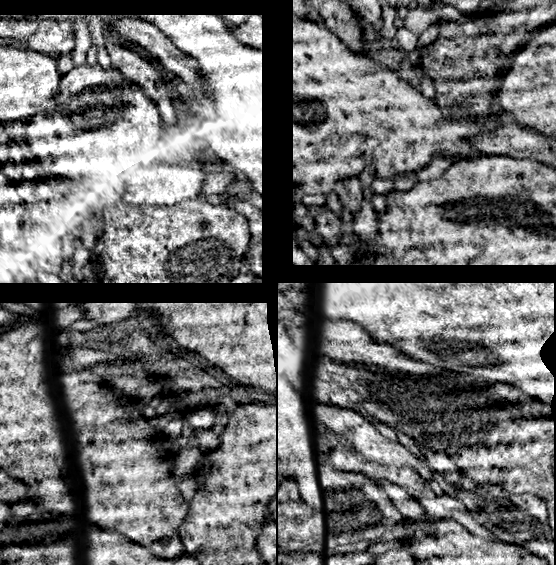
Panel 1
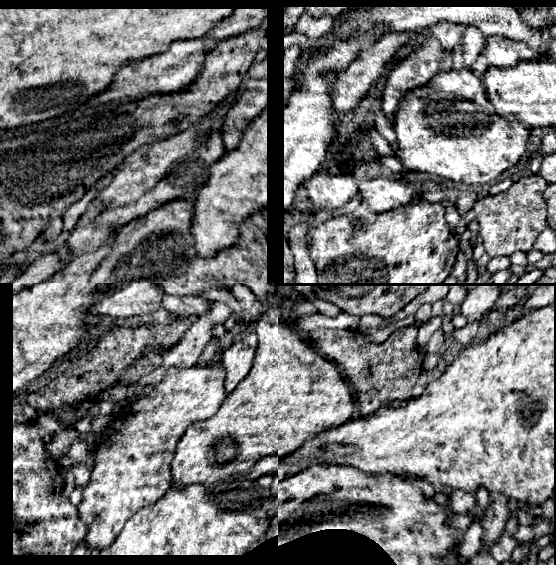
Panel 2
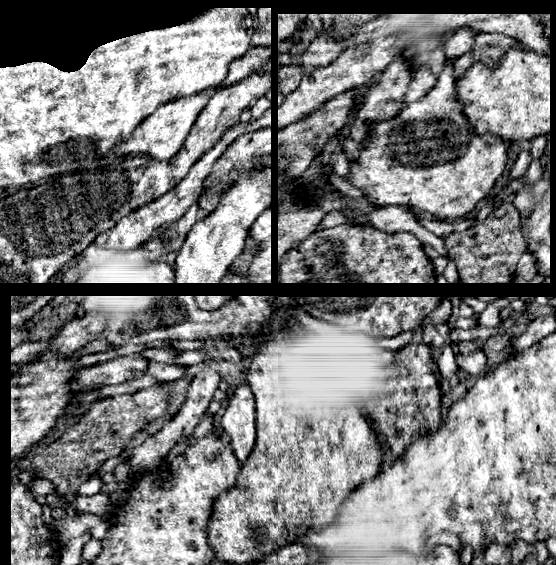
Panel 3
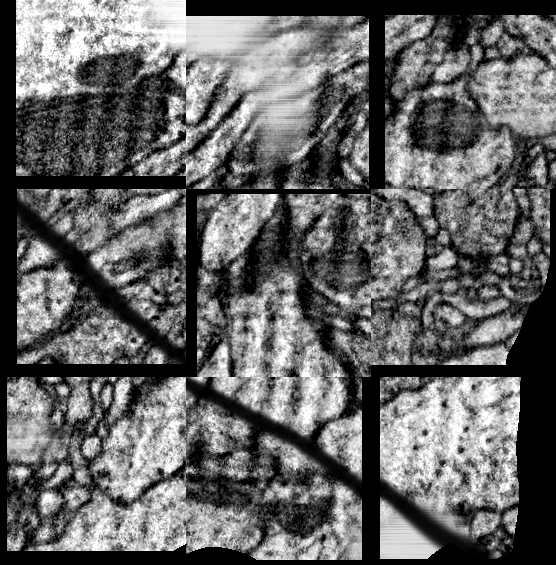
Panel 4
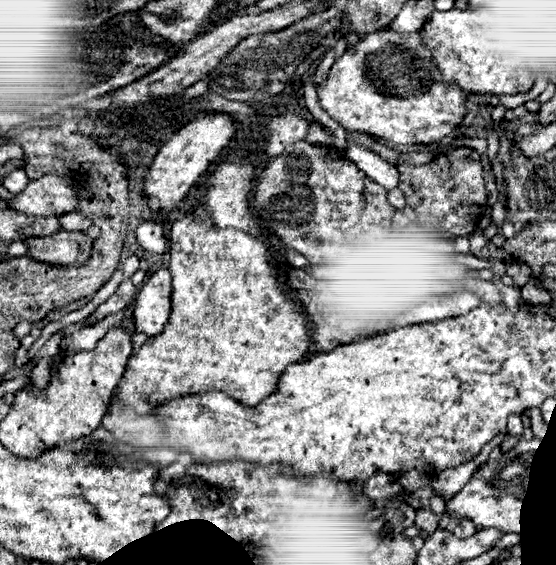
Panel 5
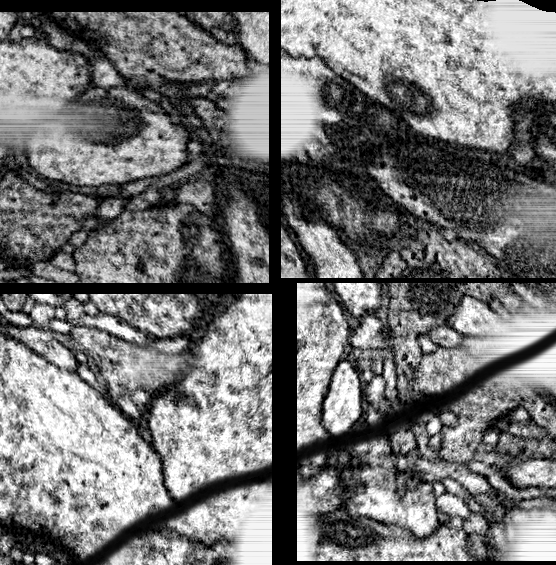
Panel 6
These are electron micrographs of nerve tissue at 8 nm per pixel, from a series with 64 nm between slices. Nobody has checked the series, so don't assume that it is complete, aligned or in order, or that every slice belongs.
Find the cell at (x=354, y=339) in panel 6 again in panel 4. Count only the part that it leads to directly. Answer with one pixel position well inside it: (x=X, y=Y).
(x=213, y=311)

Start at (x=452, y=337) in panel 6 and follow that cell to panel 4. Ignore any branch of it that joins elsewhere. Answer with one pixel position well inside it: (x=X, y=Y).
(x=139, y=290)

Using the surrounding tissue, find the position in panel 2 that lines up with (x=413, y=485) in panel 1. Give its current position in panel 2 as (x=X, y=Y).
(x=90, y=237)

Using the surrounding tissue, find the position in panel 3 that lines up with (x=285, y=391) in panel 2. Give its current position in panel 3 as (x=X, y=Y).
(x=302, y=441)

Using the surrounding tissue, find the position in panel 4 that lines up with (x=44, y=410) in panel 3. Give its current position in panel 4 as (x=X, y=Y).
(x=68, y=298)

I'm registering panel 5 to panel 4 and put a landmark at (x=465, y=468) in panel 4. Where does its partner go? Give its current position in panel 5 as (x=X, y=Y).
(x=400, y=425)

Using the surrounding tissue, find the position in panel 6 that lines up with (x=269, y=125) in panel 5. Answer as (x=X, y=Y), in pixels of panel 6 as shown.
(x=225, y=195)

